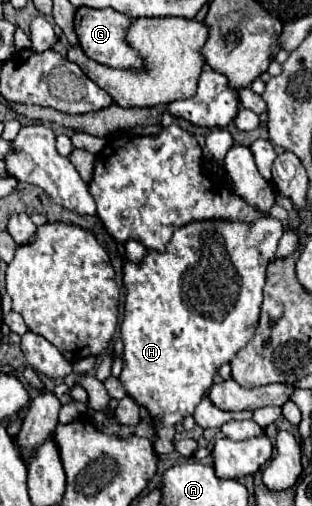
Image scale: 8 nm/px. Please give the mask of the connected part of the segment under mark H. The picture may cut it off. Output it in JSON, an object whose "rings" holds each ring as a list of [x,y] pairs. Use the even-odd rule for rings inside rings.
{"rings":[[[259,217],[253,223],[245,221],[225,221],[225,219],[211,219],[211,221],[191,221],[183,227],[177,227],[171,241],[167,243],[165,251],[147,251],[145,259],[141,263],[123,263],[123,285],[125,285],[125,311],[123,311],[123,323],[121,323],[121,341],[123,341],[123,371],[119,375],[119,381],[123,383],[127,395],[141,407],[147,409],[155,423],[155,453],[157,455],[167,455],[175,451],[173,437],[175,437],[175,425],[183,423],[187,415],[193,415],[195,407],[199,401],[209,393],[213,385],[213,377],[217,375],[219,367],[225,363],[231,363],[231,359],[237,355],[239,349],[243,349],[255,335],[257,323],[259,323],[259,311],[261,311],[261,301],[263,301],[263,285],[265,285],[265,271],[267,263],[275,257],[277,243],[283,235],[283,227],[277,219],[273,217]]]}

